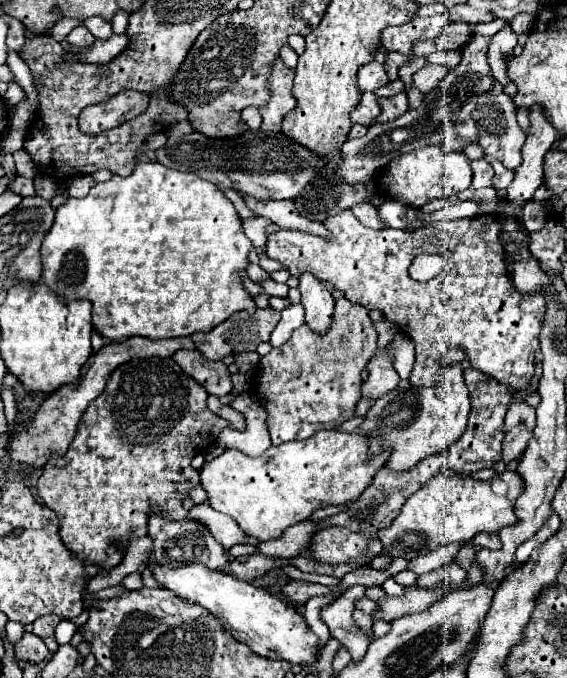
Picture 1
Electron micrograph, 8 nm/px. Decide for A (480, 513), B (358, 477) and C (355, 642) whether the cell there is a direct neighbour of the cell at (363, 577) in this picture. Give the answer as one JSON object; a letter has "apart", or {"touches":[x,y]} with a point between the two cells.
{"A":{"touches":[400,557]},"B":"apart","C":{"touches":[355,585]}}

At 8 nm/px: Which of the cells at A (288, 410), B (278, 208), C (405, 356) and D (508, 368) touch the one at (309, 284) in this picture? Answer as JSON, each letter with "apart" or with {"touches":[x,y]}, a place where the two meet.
{"A":{"touches":[329,326]},"B":"apart","C":"apart","D":{"touches":[317,278]}}

